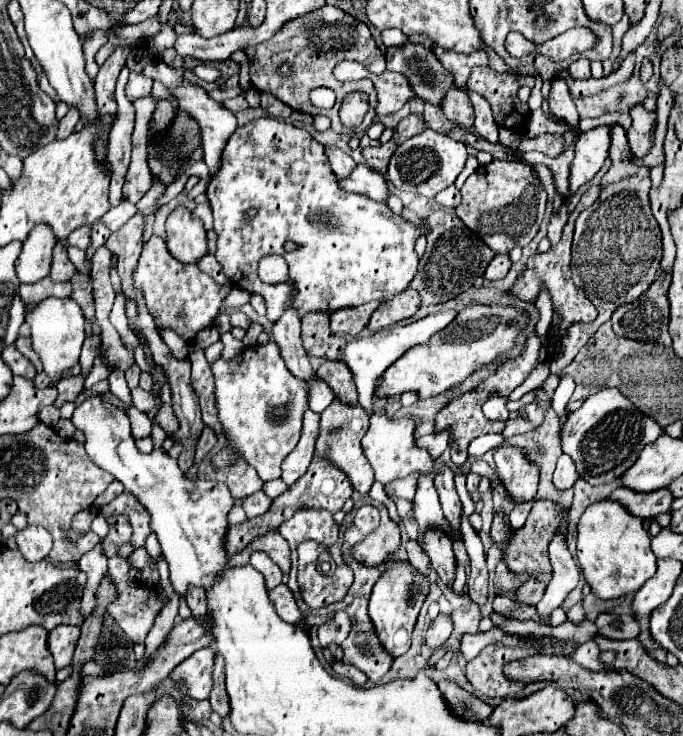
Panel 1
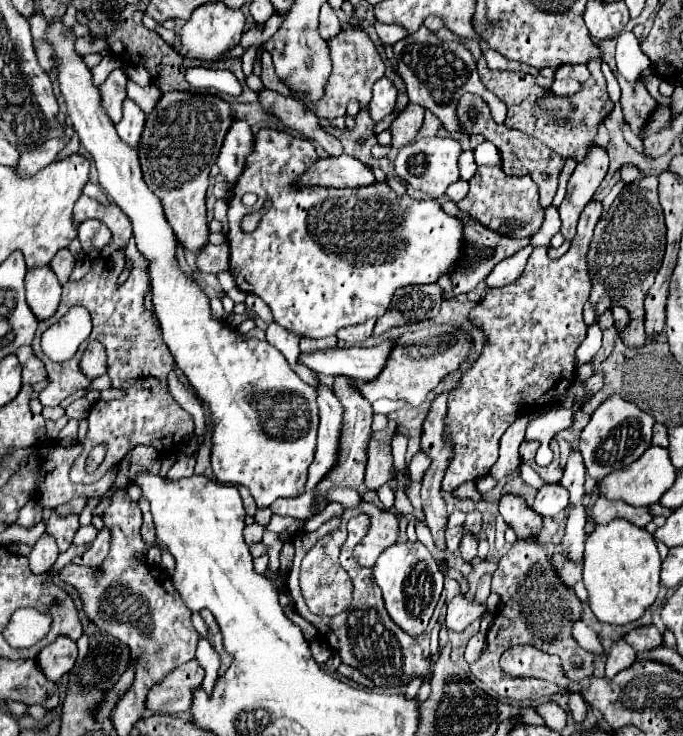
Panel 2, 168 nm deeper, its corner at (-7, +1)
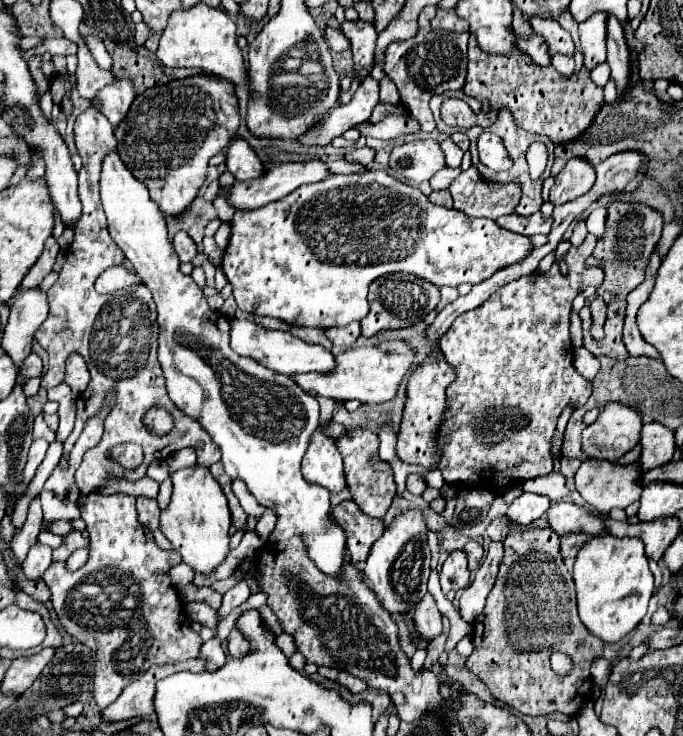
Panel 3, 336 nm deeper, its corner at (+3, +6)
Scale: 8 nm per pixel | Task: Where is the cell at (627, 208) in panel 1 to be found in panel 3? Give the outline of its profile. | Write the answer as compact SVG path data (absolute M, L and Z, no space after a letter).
M616 198L608 204L606 232L604 232L602 238L598 238L598 244L596 244L594 254L592 254L596 260L600 260L600 266L606 272L602 286L598 286L598 290L596 290L596 294L608 302L608 318L606 318L606 324L604 324L606 336L602 340L594 340L592 334L590 334L592 316L589 306L585 305L579 312L579 316L582 318L582 326L584 326L584 348L590 350L594 356L604 354L604 356L610 356L614 360L628 358L628 352L626 352L624 342L622 342L626 294L642 282L644 268L648 264L648 258L650 258L654 246L660 240L662 226L664 226L664 218L662 218L662 212L658 212L656 208L650 208L646 204L638 204L638 202L622 202L622 200L616 200Z

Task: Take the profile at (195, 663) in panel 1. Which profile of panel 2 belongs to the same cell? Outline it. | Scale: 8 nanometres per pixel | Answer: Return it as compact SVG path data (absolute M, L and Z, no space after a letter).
M190 661L186 665L176 667L168 673L162 683L156 683L146 697L146 709L164 715L178 715L188 711L192 701L192 689L202 685L204 669L198 661Z

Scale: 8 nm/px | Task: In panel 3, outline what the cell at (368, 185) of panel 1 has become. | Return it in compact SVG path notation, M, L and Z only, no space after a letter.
M308 160L308 162L286 162L280 166L274 166L272 170L266 170L264 176L256 178L256 180L246 180L246 182L236 182L230 192L228 192L228 200L234 208L260 208L266 206L272 200L280 200L284 196L288 196L290 192L294 192L296 188L300 188L302 184L314 184L320 180L326 180L328 176L334 176L328 170L328 164L322 160Z

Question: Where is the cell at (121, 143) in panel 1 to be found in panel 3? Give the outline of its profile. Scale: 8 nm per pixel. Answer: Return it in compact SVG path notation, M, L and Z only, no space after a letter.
M116 80L114 84L102 88L94 100L102 104L104 116L116 128L116 124L120 124L120 120L124 120L124 116L128 114L134 96L134 88L128 80Z

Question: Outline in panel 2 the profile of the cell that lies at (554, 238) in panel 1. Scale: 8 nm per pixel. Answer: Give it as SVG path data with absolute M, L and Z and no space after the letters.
M598 145L590 149L582 165L576 165L568 181L566 197L558 207L560 219L562 219L560 233L564 235L565 240L571 241L576 235L576 223L580 219L580 213L598 191L606 173L608 173L608 153L604 147L598 147Z

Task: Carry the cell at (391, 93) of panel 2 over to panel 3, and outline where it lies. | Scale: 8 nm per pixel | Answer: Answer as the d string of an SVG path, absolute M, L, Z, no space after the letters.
M368 76L348 104L334 108L328 120L322 124L322 128L306 132L304 136L300 136L300 140L304 144L320 144L320 146L330 144L332 138L340 136L348 128L366 122L376 104L378 104L378 82L372 76Z

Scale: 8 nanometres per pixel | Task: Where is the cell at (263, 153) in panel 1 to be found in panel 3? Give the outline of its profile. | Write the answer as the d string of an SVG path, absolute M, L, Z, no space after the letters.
M368 170L364 174L348 174L348 176L338 174L338 176L326 178L318 184L300 186L298 190L288 194L286 198L270 202L264 208L256 208L256 210L248 210L248 212L236 210L236 214L230 220L230 230L232 230L232 236L230 236L230 244L228 244L228 248L224 252L224 258L222 258L222 270L224 270L228 282L234 288L234 298L238 302L238 308L244 310L244 312L252 312L254 302L258 300L256 314L260 314L260 316L278 318L278 320L282 320L290 326L308 326L308 328L322 328L322 330L328 330L332 326L346 326L354 320L362 320L368 314L368 308L370 308L368 298L366 298L368 296L368 286L372 284L372 280L378 280L380 276L388 276L392 272L408 272L408 274L420 276L420 278L424 278L424 280L428 280L436 286L458 286L462 282L478 284L478 282L490 278L496 270L522 260L532 250L530 240L526 236L518 236L514 232L508 232L504 228L500 228L494 220L468 218L468 216L464 216L464 212L432 204L428 200L428 196L422 194L418 188L408 186L408 184L404 184L404 182L400 182L400 180L388 176L386 172L380 172L380 170Z

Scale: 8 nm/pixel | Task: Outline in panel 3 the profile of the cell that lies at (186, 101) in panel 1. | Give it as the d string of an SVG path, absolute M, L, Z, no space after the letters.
M234 136L226 148L226 170L236 176L236 180L252 180L264 174L262 162L252 150L252 146L242 138Z

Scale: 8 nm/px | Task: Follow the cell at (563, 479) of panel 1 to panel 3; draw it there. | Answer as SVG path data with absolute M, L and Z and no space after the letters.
M524 492L510 504L506 516L518 526L530 526L548 510L548 504L550 504L548 496Z

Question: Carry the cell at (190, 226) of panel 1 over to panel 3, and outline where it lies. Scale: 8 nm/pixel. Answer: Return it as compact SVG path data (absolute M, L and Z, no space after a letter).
M192 76L148 88L134 98L128 116L114 130L126 168L144 182L166 216L180 216L198 196L208 160L224 150L240 124L234 84L212 76Z

